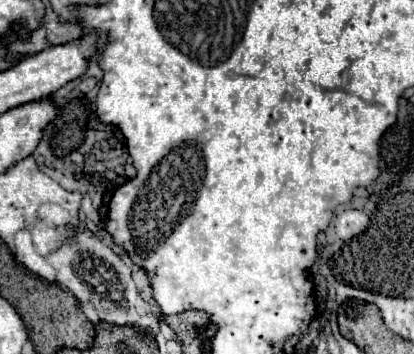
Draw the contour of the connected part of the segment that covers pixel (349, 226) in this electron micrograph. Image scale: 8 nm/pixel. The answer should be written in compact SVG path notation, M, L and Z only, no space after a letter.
M342 209L336 215L336 235L344 241L350 241L368 227L368 221L368 215L360 209Z

